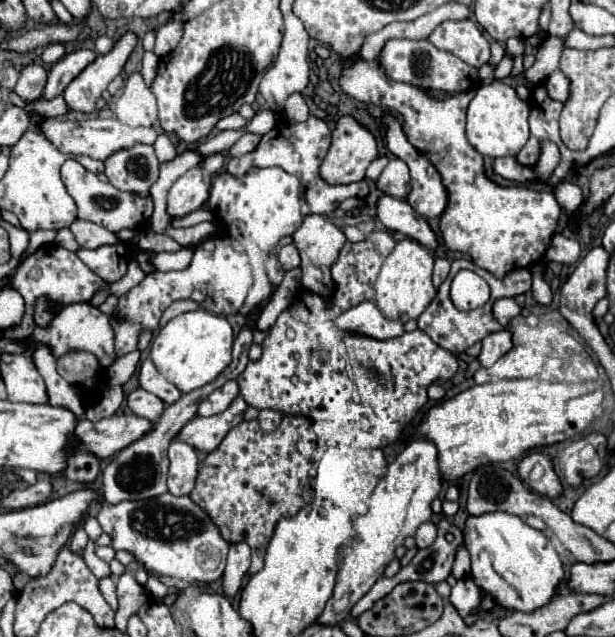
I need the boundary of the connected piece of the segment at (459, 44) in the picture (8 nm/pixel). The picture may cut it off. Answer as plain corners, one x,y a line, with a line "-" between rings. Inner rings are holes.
469,18
461,22
447,20
439,24
431,32
429,42
439,50
447,50
455,54
469,66
479,68
489,62
489,42
481,34
481,30
475,26
475,22

